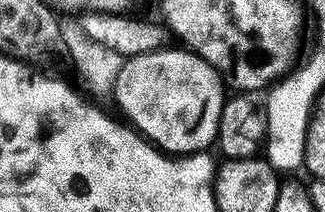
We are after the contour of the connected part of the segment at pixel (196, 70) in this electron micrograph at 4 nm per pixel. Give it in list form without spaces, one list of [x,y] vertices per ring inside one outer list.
[[[161,48],[149,54],[134,55],[120,67],[116,74],[114,99],[120,110],[128,114],[127,121],[149,142],[172,156],[187,156],[209,149],[217,141],[223,106],[225,79],[199,53],[188,50]]]

